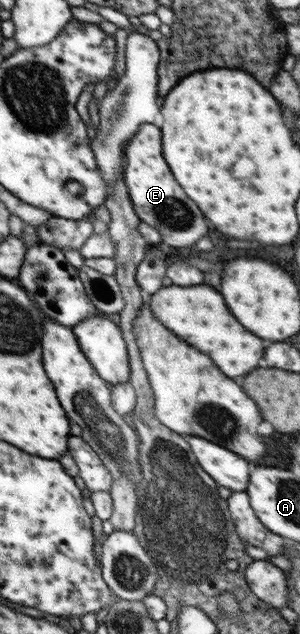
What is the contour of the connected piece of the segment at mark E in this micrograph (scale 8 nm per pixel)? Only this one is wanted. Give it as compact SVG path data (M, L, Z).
M155 123L140 124L125 149L124 181L136 215L162 236L162 250L167 247L191 247L208 233L206 219L196 203L182 191L162 157L162 133Z

